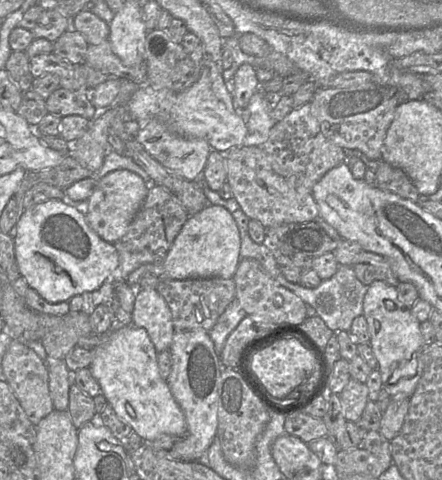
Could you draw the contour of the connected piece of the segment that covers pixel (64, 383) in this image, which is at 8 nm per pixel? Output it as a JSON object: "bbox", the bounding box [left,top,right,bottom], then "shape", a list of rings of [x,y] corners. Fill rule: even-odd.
{"bbox":[45,357,72,411],"shape":[[[48,357],[45,360],[49,374],[49,391],[54,410],[67,411],[69,404],[69,388],[72,382],[72,372],[64,359]]]}

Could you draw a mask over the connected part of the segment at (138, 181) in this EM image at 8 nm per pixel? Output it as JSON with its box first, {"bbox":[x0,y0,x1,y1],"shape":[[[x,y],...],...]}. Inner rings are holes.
{"bbox":[87,169,148,243],"shape":[[[123,169],[107,174],[98,181],[87,201],[88,225],[102,240],[116,243],[126,234],[148,191],[144,180],[134,172]]]}

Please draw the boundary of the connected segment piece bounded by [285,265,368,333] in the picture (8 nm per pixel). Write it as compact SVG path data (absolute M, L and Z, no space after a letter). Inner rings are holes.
M339 265L337 272L331 278L322 280L316 288L306 288L288 280L285 283L286 288L312 306L317 315L335 333L343 330L349 331L353 320L363 314L364 296L368 286L358 280L353 268L349 265Z

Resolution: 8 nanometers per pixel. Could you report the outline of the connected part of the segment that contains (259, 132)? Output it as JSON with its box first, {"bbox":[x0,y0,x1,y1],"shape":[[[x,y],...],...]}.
{"bbox":[240,89,276,147],"shape":[[[259,89],[250,99],[246,108],[240,110],[240,115],[248,129],[244,145],[261,147],[268,139],[270,130],[276,124],[270,112],[272,104],[266,99],[265,93]]]}

